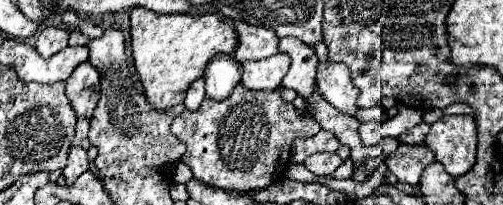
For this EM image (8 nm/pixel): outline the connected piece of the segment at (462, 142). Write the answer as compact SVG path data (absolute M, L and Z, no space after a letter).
M469 114L443 116L431 126L425 144L453 178L467 174L477 160L475 118Z

